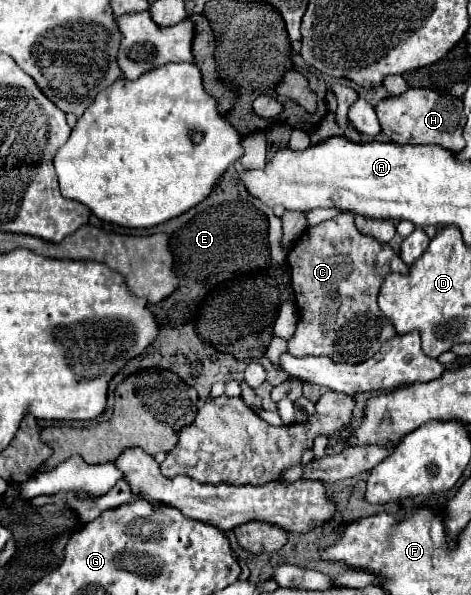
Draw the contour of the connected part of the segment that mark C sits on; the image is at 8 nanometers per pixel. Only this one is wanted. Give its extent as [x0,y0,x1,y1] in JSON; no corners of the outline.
[287,214,407,364]

